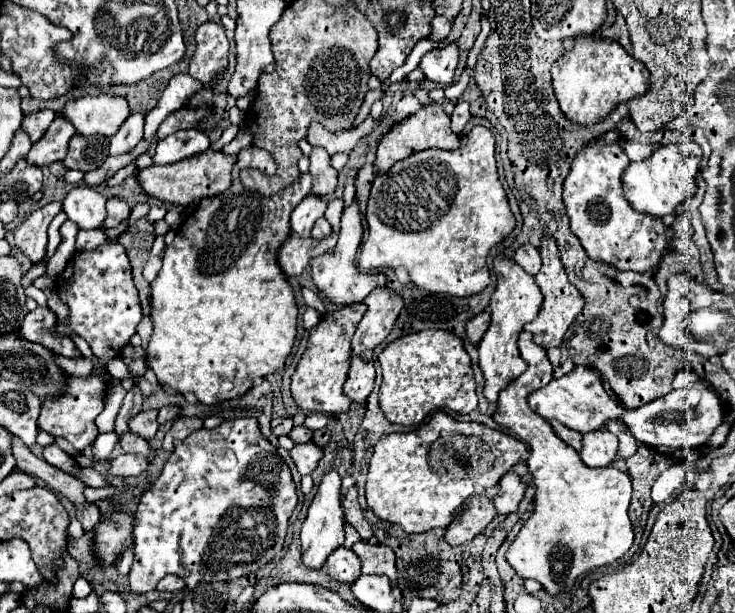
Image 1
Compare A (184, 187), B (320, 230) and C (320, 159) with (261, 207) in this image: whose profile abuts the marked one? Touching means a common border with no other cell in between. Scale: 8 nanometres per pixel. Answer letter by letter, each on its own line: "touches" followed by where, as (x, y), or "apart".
A: touches (226, 189)
B: apart
C: touches (312, 181)

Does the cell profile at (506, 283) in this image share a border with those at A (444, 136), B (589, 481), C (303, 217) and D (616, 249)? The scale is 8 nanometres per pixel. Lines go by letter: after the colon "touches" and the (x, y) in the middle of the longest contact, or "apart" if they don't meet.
A: apart
B: touches (516, 377)
C: apart
D: apart

